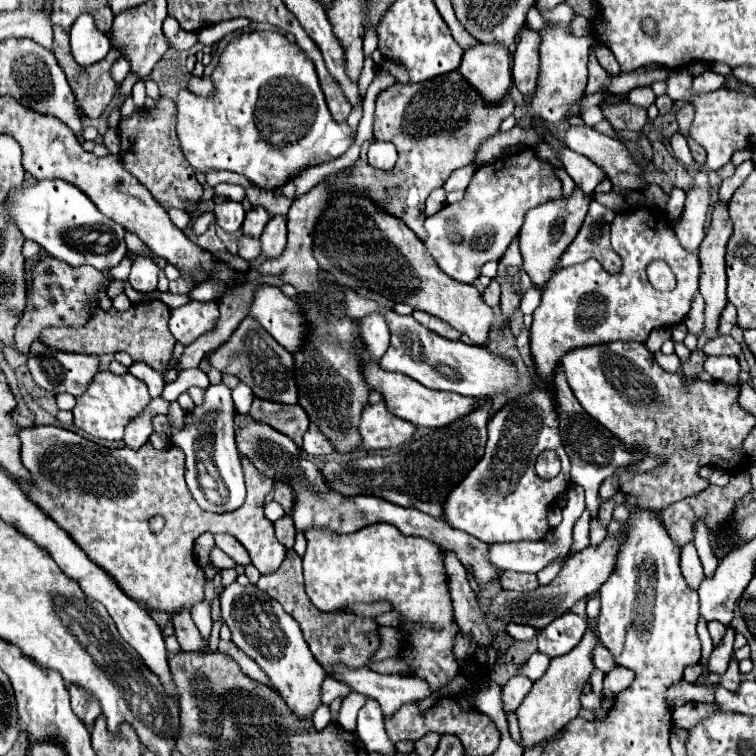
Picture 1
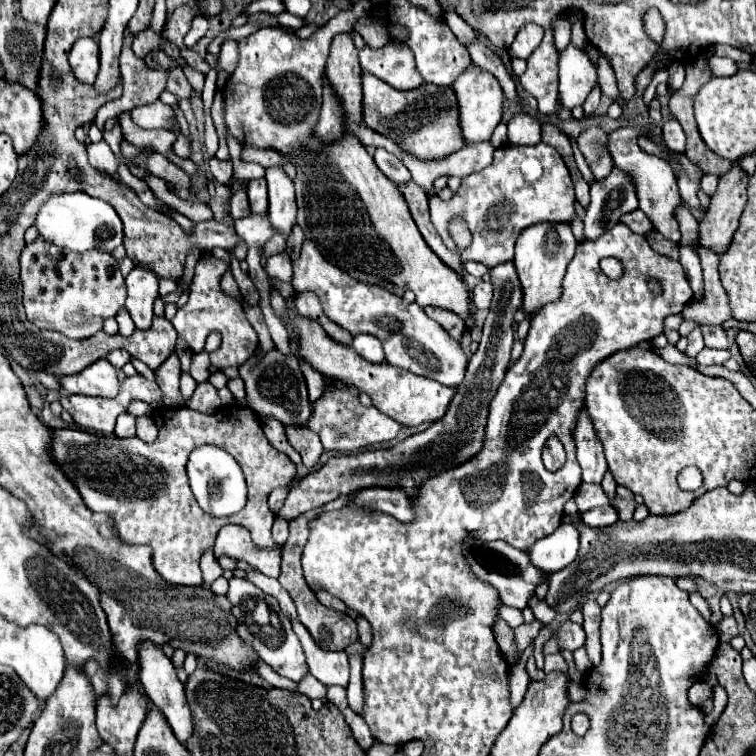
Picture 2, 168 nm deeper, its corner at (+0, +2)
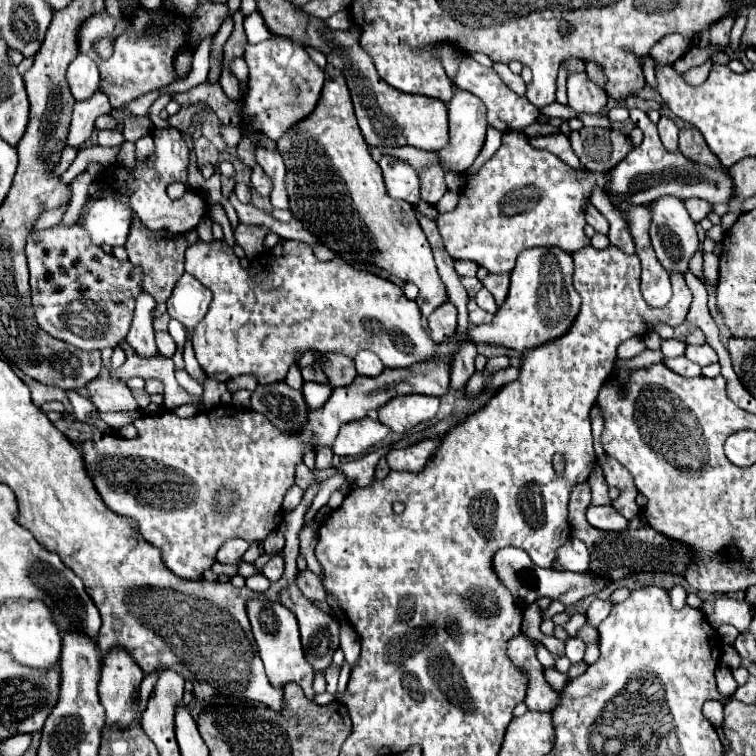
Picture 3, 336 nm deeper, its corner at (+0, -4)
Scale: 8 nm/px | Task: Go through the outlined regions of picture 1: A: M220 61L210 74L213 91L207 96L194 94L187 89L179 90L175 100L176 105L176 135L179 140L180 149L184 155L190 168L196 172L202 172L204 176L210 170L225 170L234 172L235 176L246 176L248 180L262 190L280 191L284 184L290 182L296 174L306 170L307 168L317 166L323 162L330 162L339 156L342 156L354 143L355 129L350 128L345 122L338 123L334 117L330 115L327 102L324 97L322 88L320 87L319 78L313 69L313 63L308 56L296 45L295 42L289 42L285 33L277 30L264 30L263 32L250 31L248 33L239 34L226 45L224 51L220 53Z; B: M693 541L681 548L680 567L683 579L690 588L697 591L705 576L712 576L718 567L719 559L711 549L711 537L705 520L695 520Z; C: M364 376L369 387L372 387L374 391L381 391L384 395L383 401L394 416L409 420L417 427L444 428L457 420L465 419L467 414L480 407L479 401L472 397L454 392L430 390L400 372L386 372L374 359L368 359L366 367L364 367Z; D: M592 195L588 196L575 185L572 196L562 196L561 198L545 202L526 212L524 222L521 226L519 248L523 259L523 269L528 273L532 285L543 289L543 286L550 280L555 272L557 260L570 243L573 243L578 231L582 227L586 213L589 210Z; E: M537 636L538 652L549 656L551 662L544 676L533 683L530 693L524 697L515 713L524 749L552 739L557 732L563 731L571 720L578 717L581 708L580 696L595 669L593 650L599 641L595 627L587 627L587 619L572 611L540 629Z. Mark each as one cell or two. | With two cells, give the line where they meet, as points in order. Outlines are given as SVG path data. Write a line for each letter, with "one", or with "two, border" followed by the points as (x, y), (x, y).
A: one
B: two, border (693, 541), (692, 543), (705, 575)
C: one
D: one
E: two, border (587, 627), (574, 647), (566, 653), (551, 659)

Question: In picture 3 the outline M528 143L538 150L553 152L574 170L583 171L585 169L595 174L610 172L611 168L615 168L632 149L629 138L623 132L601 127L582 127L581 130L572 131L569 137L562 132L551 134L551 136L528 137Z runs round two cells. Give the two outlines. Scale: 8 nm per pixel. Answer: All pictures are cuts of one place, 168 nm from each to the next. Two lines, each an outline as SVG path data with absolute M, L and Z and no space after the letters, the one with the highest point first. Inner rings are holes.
M601 127L572 131L569 140L583 169L595 174L610 172L632 149L623 132Z
M562 132L551 134L551 136L528 137L528 143L538 150L553 152L565 164L574 168L574 170L583 171L578 156L572 150L569 137L562 134Z

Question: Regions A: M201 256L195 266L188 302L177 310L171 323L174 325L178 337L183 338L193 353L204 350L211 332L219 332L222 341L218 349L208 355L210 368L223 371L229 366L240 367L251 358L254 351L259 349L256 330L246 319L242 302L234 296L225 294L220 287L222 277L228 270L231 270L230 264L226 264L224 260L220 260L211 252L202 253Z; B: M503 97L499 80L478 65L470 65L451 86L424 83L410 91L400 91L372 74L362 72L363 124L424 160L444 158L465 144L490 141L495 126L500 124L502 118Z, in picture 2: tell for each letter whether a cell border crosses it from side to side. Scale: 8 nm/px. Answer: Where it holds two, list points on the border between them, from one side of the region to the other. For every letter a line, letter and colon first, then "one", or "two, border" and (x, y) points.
A: one
B: two, border (450, 87), (453, 89), (457, 100), (459, 130), (461, 138), (465, 143)

